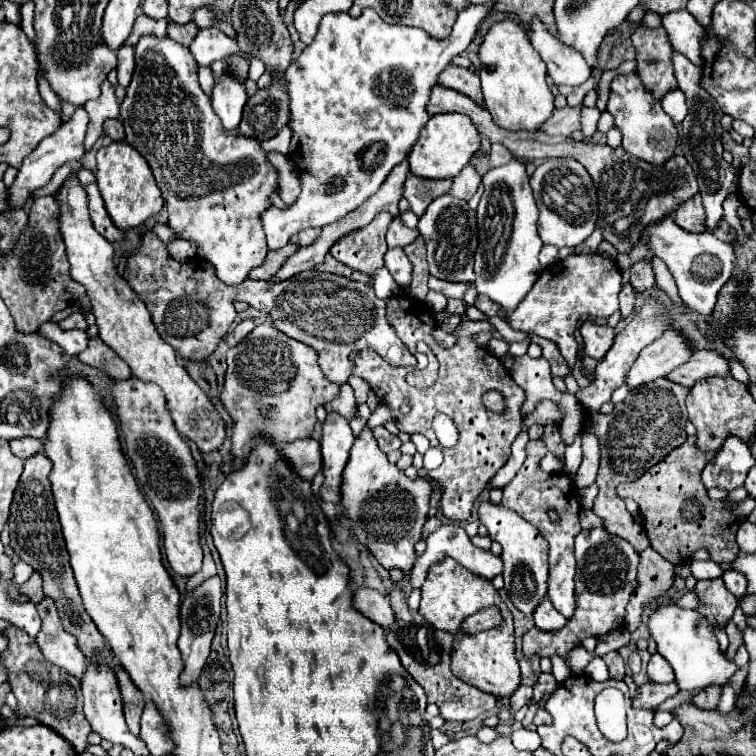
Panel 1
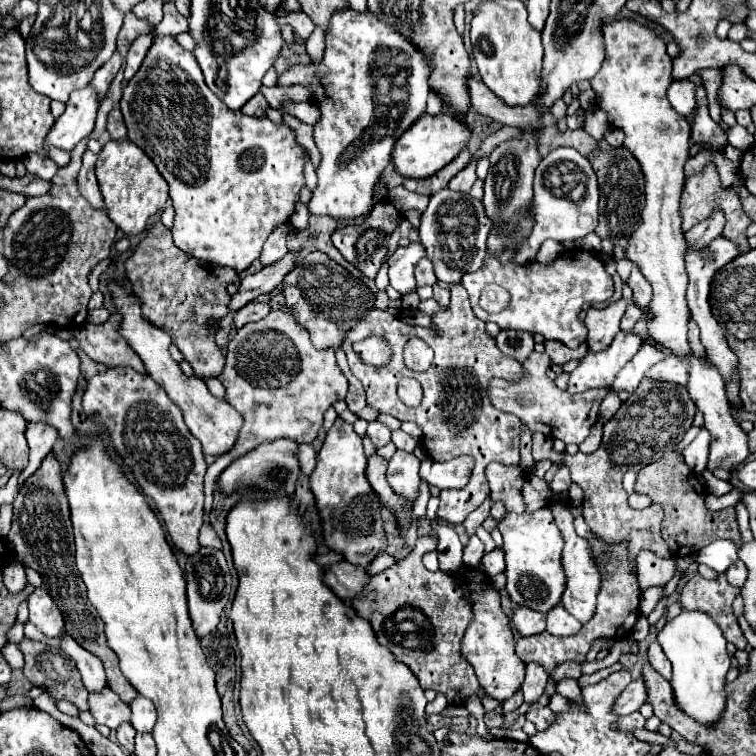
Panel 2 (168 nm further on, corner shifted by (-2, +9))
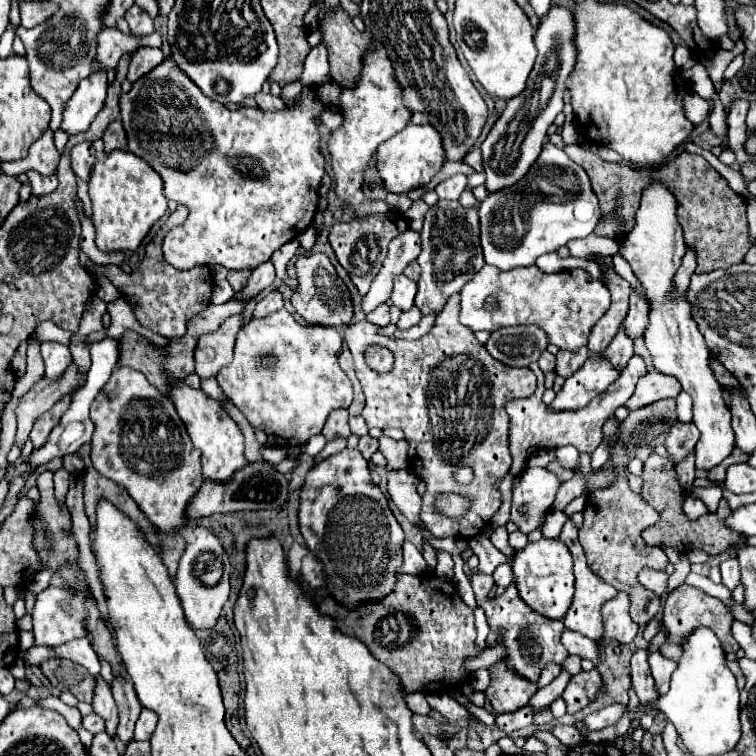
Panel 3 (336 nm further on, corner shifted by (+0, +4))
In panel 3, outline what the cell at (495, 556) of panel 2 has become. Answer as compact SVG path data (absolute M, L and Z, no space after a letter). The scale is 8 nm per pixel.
M505 562L505 564L497 566L495 572L493 572L493 578L495 578L495 584L497 584L497 586L507 588L507 586L513 582L513 570L511 570L511 564Z

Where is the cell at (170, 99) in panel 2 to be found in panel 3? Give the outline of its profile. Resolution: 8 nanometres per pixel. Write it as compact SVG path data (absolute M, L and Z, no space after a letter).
M167 58L163 64L159 64L157 68L153 68L149 74L145 74L143 78L139 78L133 88L127 94L121 94L119 98L119 106L121 106L121 122L125 126L127 132L127 140L129 140L129 152L133 152L135 156L143 158L145 162L149 162L153 166L153 170L163 178L163 186L165 186L165 196L169 200L175 200L177 204L187 206L189 216L181 226L175 226L163 240L163 254L165 260L175 266L175 268L195 268L195 266L211 266L211 264L221 264L229 270L241 270L241 268L257 268L259 264L263 264L265 260L271 258L271 254L275 250L279 250L285 242L297 238L297 234L301 234L303 230L309 228L317 206L319 206L319 194L317 188L321 184L321 178L325 174L325 156L321 154L321 134L317 128L317 120L321 116L321 112L325 110L325 104L321 102L315 86L305 86L301 90L301 96L291 104L285 106L283 110L277 112L263 112L261 108L249 108L249 106L241 106L235 110L229 110L227 106L207 98L177 66L171 58Z

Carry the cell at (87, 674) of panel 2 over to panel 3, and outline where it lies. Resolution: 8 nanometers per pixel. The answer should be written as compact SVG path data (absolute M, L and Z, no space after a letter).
M97 678L97 686L95 686L95 696L93 696L93 706L95 706L95 714L99 714L105 720L105 732L115 738L117 734L117 722L119 722L119 714L117 714L117 706L113 702L111 696L111 688L109 684L103 682L103 678Z

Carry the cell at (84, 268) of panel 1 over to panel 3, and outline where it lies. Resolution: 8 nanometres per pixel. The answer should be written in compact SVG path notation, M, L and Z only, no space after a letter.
M177 382L173 386L169 398L173 400L181 420L187 426L187 432L193 440L193 446L201 450L201 462L203 462L203 478L215 480L215 482L227 482L233 478L237 470L241 470L245 464L249 464L243 456L243 434L239 426L231 420L231 416L209 396L203 394L203 390L193 390L187 384Z

